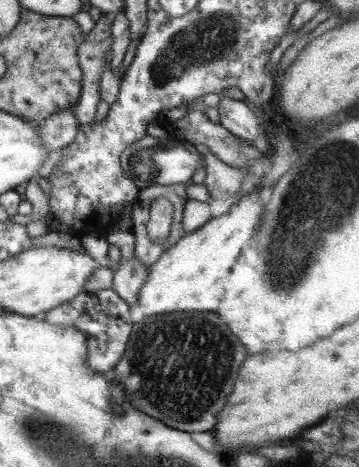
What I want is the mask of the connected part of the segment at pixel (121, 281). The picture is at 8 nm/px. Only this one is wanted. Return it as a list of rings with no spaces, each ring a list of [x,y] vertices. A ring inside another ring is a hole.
[[[136,257],[130,260],[120,261],[118,269],[113,272],[112,289],[116,294],[128,303],[130,309],[138,299],[138,293],[148,278],[149,267]]]

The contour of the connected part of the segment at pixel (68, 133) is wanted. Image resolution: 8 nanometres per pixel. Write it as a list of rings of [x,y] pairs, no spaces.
[[[75,106],[50,116],[45,123],[39,126],[42,146],[46,145],[48,150],[54,151],[68,147],[74,141],[81,126],[77,124],[73,110]]]

